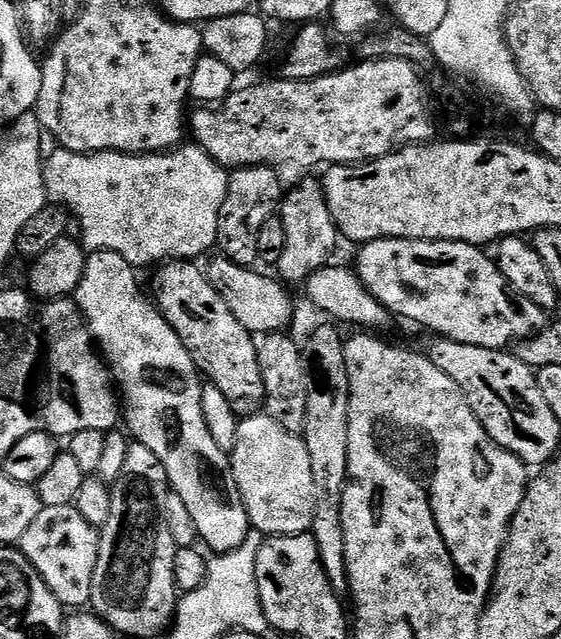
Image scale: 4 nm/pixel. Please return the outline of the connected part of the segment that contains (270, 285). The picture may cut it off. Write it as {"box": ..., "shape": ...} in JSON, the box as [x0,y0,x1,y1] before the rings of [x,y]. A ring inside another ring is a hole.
{"box":[206,256,292,336],"shape":[[[216,256],[209,266],[206,266],[208,282],[226,300],[226,308],[234,312],[234,320],[242,324],[254,336],[274,334],[285,329],[284,326],[292,318],[292,298],[287,294],[285,283],[275,277],[267,278],[256,270],[247,270],[247,265],[223,256]]]}

